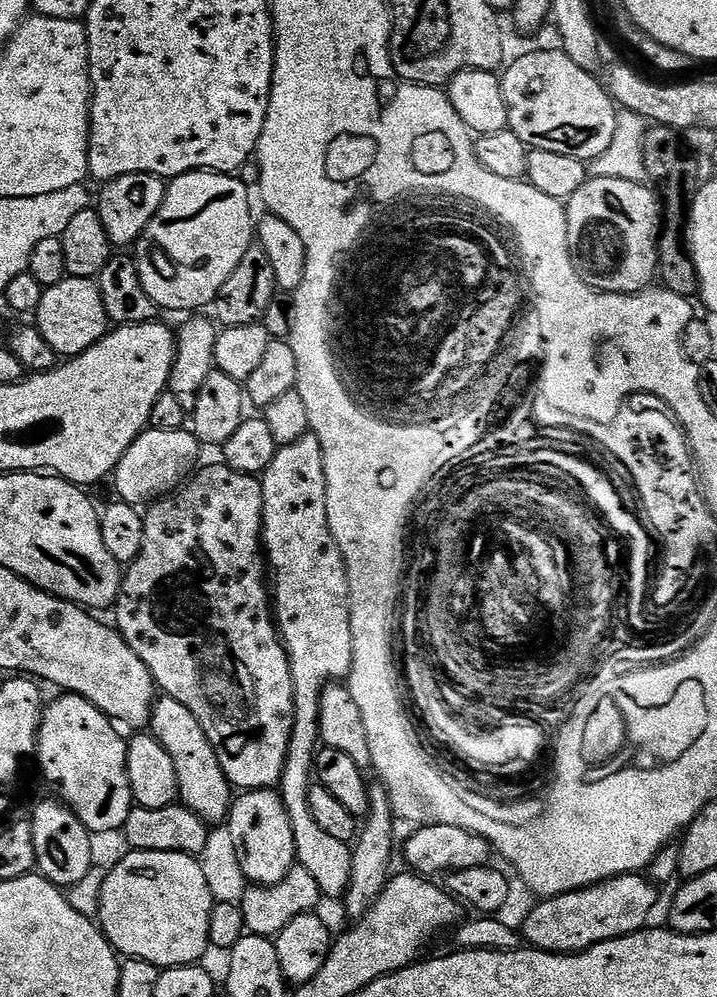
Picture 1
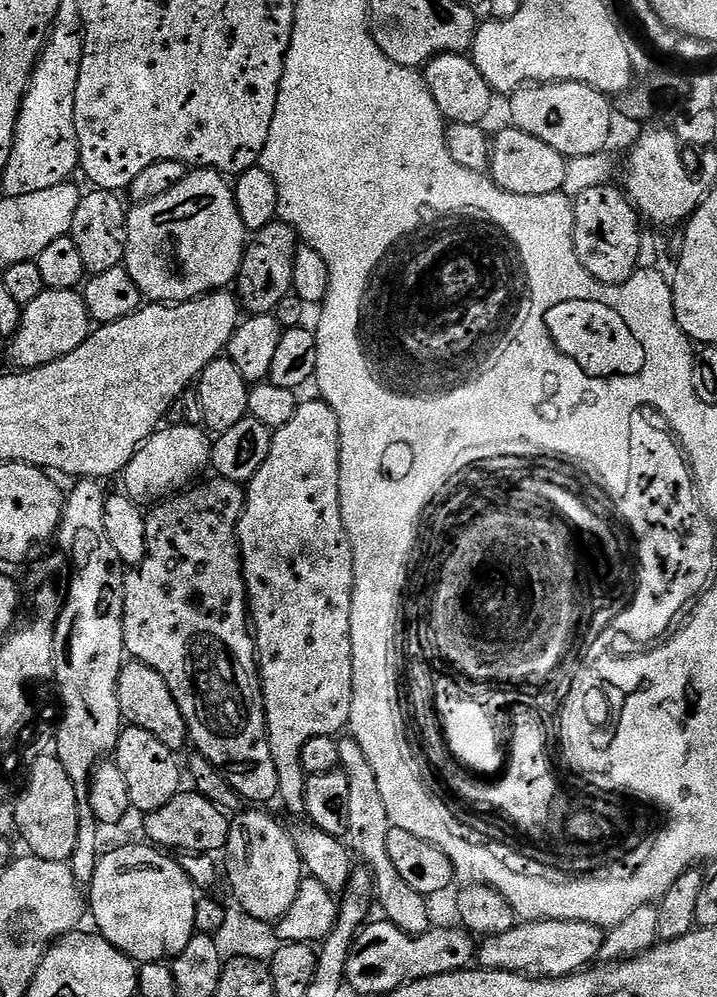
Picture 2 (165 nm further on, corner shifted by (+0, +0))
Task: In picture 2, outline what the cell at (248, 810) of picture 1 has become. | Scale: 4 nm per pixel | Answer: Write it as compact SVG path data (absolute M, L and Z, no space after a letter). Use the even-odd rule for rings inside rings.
M249 807L249 812L241 811L241 816L233 815L230 820L230 834L228 835L228 884L232 887L234 900L240 904L242 910L256 919L275 922L281 920L290 910L294 898L298 898L298 886L306 875L304 863L300 860L298 850L292 841L292 833L287 827L283 828L270 813L259 807Z

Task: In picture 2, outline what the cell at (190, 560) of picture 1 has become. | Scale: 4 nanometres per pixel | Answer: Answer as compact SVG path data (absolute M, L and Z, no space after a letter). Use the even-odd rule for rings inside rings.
M211 478L205 484L200 484L197 488L195 486L189 487L187 490L181 491L179 494L169 495L165 499L161 499L155 505L153 512L149 511L146 516L146 552L139 564L135 565L134 570L127 573L124 582L124 651L133 661L150 666L154 670L158 670L158 674L162 674L162 678L166 682L166 686L170 686L170 694L174 694L174 702L178 702L178 710L182 710L182 718L186 718L186 726L188 727L188 734L191 743L196 743L195 751L201 756L210 761L215 768L217 768L223 775L224 779L231 784L240 797L241 801L251 802L256 806L264 806L267 800L275 801L280 795L278 790L278 770L274 770L274 758L270 758L270 742L268 741L268 731L266 730L266 718L264 717L264 693L260 691L260 673L258 671L258 661L256 659L256 642L254 639L253 629L250 627L250 609L248 607L248 587L244 584L244 566L240 559L240 541L236 538L236 527L240 524L240 515L244 513L244 498L246 495L245 489L241 485L235 484L233 480L221 480L219 478Z

